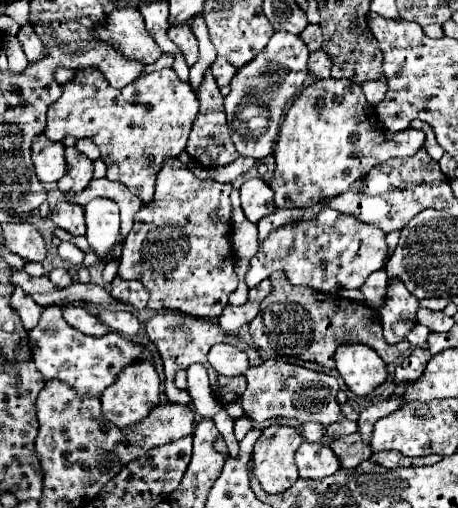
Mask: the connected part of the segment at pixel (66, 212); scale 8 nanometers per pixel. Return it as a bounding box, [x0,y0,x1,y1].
[51,200,85,236]

